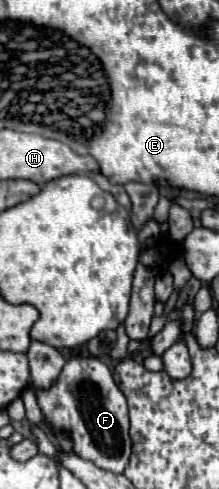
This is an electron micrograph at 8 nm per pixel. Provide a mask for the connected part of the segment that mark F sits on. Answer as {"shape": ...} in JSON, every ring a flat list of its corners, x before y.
{"shape":[[96,357,70,359,50,391,36,391,44,421,56,429,68,429,74,439,74,453,112,473,124,471,132,453,128,435,126,397,114,383,110,369]]}

